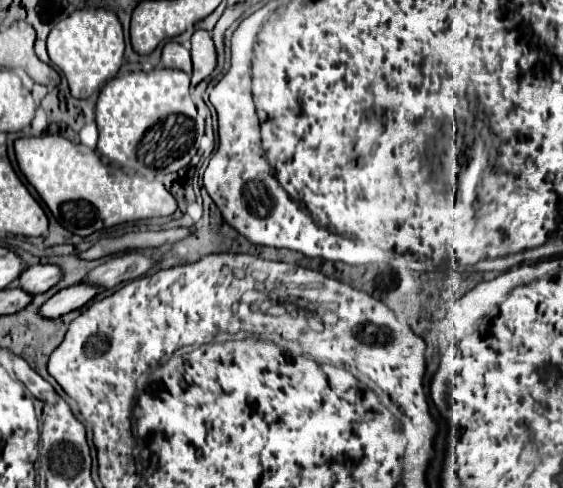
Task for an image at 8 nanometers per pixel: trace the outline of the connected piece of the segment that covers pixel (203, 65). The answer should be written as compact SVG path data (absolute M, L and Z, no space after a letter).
M197 29L191 37L191 57L193 57L193 75L191 85L201 83L217 67L217 51L209 31Z

